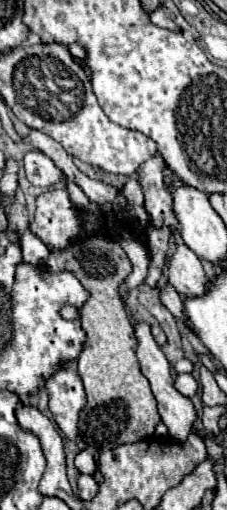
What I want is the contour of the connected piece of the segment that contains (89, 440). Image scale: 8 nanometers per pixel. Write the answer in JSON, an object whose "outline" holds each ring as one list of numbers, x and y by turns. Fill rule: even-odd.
{"outline":[[90,237,72,245,66,253,52,253,46,267,52,273,74,273,90,293,80,311,80,323,86,333,86,341,76,361,88,397,88,403,82,409,78,421,80,439,88,447,100,451,104,447,114,449,124,443,134,443,142,437,152,437,156,425,160,423,160,415,156,411,156,401,150,385,140,373,140,365,136,361,134,327,126,315,124,303,118,297,118,285,132,271,124,249,116,241]]}

